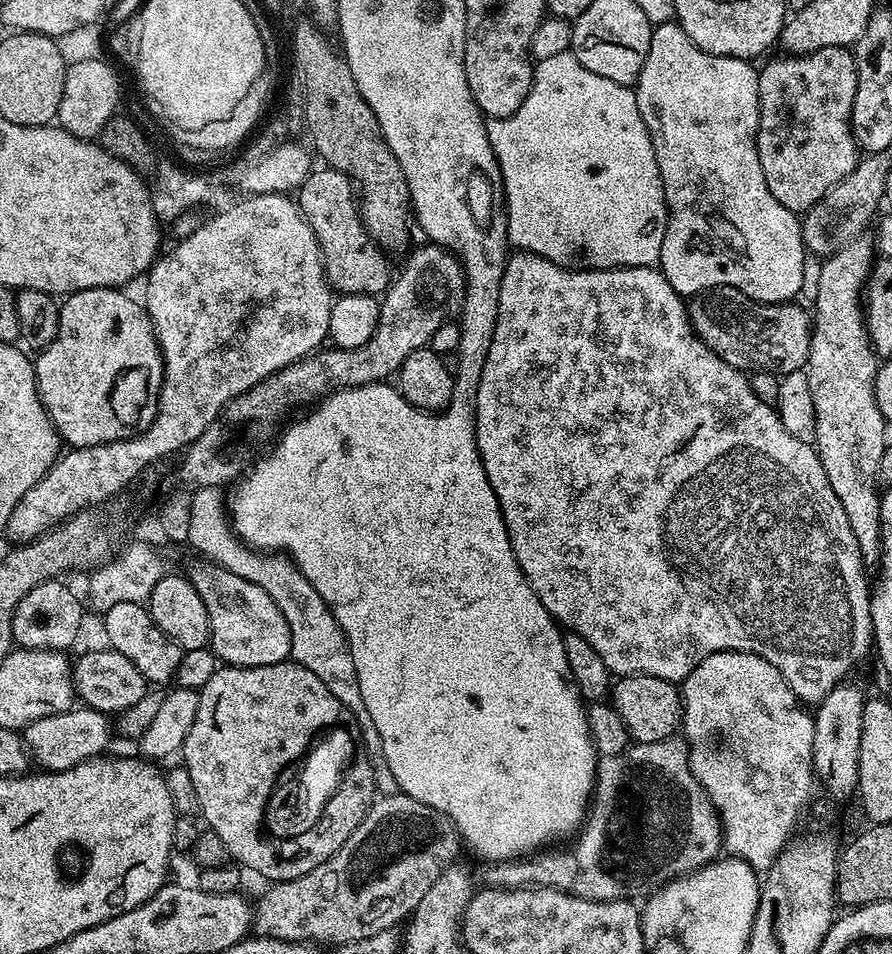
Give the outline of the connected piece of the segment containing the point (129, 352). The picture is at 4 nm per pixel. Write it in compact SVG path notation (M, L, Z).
M87 288L81 292L73 292L60 304L60 317L58 318L58 334L50 346L39 349L35 357L36 385L42 406L46 414L52 419L61 441L72 448L89 448L115 440L125 440L147 428L149 422L156 417L156 399L160 397L160 387L164 377L164 359L160 353L160 347L154 334L152 319L148 317L148 309L144 307L139 299L131 300L127 291L120 288Z

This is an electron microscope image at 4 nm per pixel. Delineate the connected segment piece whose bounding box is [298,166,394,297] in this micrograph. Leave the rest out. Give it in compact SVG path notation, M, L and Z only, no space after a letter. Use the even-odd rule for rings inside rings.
M317 167L300 184L298 203L300 212L308 217L318 238L318 246L324 259L324 277L333 293L379 297L387 292L394 276L394 268L388 265L389 257L384 249L375 244L360 221L358 193L352 179L337 168Z

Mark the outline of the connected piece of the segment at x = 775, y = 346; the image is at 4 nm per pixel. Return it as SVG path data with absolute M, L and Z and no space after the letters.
M718 286L696 293L687 301L688 317L692 323L692 329L697 336L706 342L706 346L722 362L730 366L754 372L774 372L783 374L785 372L798 372L808 362L808 351L810 350L810 338L812 337L813 321L810 312L799 308L799 303L789 302L787 304L759 304L751 300L742 290L730 286Z

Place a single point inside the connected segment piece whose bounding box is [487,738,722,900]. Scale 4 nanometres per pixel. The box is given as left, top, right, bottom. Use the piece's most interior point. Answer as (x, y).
(650, 821)

